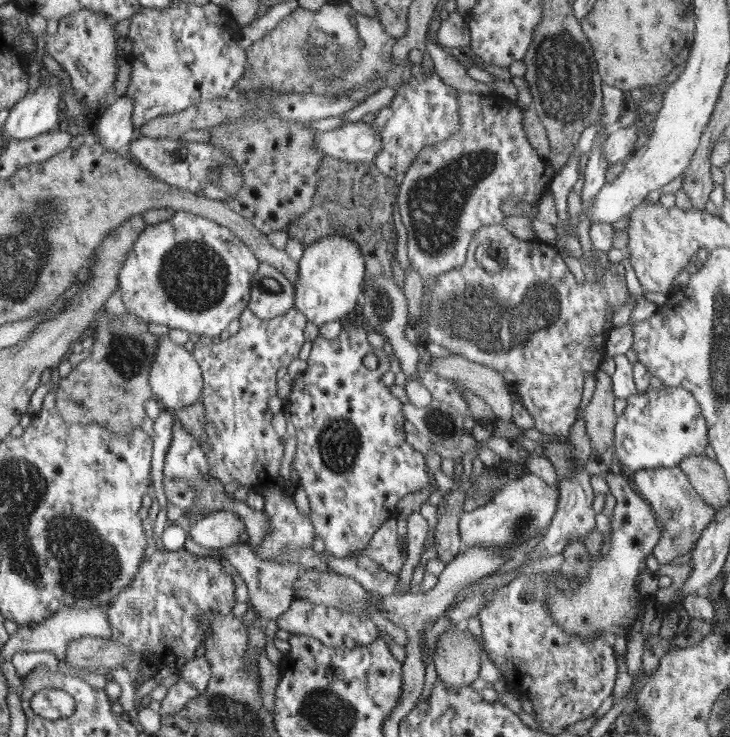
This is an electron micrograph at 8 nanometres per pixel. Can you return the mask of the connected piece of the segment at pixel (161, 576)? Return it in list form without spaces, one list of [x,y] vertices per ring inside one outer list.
[[[185,547],[177,551],[157,549],[149,558],[144,554],[135,580],[104,608],[112,625],[110,639],[140,652],[152,671],[164,665],[179,674],[202,648],[206,632],[200,615],[206,611],[232,615],[230,610],[236,604],[233,578],[222,572],[221,558],[222,554],[199,556]]]

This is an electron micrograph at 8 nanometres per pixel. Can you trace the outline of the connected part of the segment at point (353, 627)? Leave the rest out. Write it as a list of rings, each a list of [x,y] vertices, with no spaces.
[[[294,598],[290,608],[278,617],[278,629],[291,635],[304,635],[318,638],[330,648],[353,649],[370,644],[378,638],[377,625],[361,611],[338,615],[329,605],[312,604],[308,599]]]

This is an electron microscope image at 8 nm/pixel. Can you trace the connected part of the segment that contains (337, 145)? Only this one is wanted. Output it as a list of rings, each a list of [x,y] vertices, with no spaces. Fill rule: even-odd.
[[[346,122],[330,131],[318,131],[316,149],[328,157],[350,162],[374,163],[382,150],[382,137],[369,123]]]

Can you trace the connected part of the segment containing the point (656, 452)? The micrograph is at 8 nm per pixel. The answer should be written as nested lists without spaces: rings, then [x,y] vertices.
[[[648,386],[646,394],[636,392],[627,398],[626,408],[617,417],[614,434],[615,465],[626,465],[635,472],[679,466],[686,458],[704,455],[709,446],[700,404],[688,390],[678,386],[662,386],[658,390]]]

